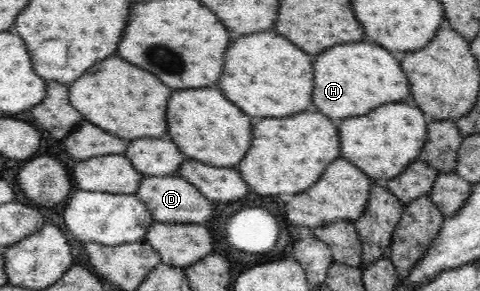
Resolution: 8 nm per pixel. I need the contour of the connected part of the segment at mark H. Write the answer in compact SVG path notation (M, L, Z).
M343 43L329 47L313 63L313 110L335 122L369 111L387 103L412 102L409 78L401 70L396 54L369 43Z

